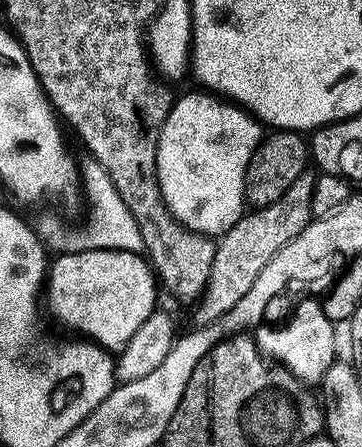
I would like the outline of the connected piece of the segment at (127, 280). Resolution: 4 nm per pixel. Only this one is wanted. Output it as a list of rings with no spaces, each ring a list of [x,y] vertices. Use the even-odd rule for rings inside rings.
[[[83,248],[80,252],[63,251],[62,256],[58,256],[49,261],[48,279],[44,284],[44,308],[51,312],[64,327],[70,331],[70,334],[77,334],[79,337],[85,338],[93,343],[99,344],[111,354],[123,352],[128,346],[128,342],[132,342],[132,334],[136,334],[136,330],[140,330],[140,326],[144,326],[144,322],[148,322],[148,318],[159,307],[158,292],[160,293],[160,281],[150,266],[150,261],[145,255],[129,252],[128,250],[116,250],[115,248]]]

